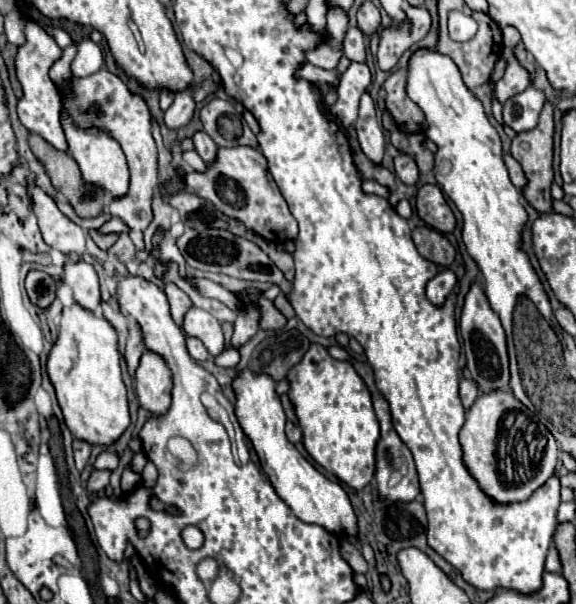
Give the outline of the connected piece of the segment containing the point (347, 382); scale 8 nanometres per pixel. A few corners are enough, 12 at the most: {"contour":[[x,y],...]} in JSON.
{"contour":[[319,343],[287,373],[307,453],[353,489],[379,423],[351,361]]}

